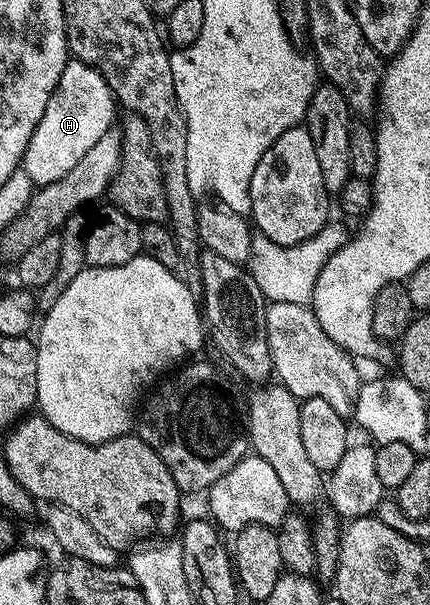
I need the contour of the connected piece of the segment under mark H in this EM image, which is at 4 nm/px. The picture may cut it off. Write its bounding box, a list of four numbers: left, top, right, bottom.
[23,59,114,186]

